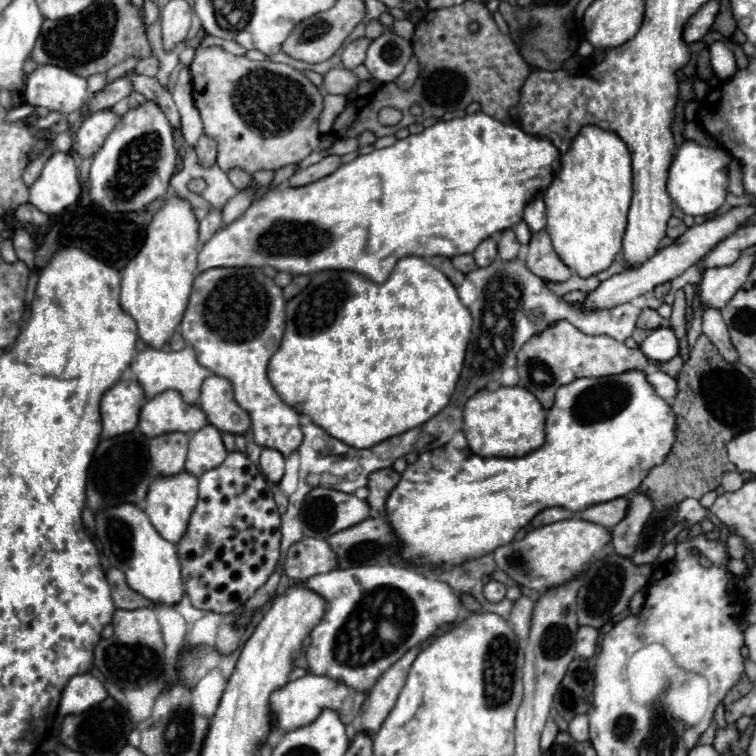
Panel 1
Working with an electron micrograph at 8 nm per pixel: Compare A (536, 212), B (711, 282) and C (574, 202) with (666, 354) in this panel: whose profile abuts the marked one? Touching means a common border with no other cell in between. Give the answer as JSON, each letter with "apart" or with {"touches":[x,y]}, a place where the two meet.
{"A":"apart","B":"apart","C":"apart"}

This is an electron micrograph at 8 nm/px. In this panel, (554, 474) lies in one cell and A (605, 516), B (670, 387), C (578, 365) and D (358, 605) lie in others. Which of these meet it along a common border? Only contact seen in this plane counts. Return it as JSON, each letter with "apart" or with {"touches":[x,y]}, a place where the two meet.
{"A":{"touches":[602,502]},"B":{"touches":[653,388]},"C":{"touches":[591,377]},"D":{"touches":[417,569]}}

